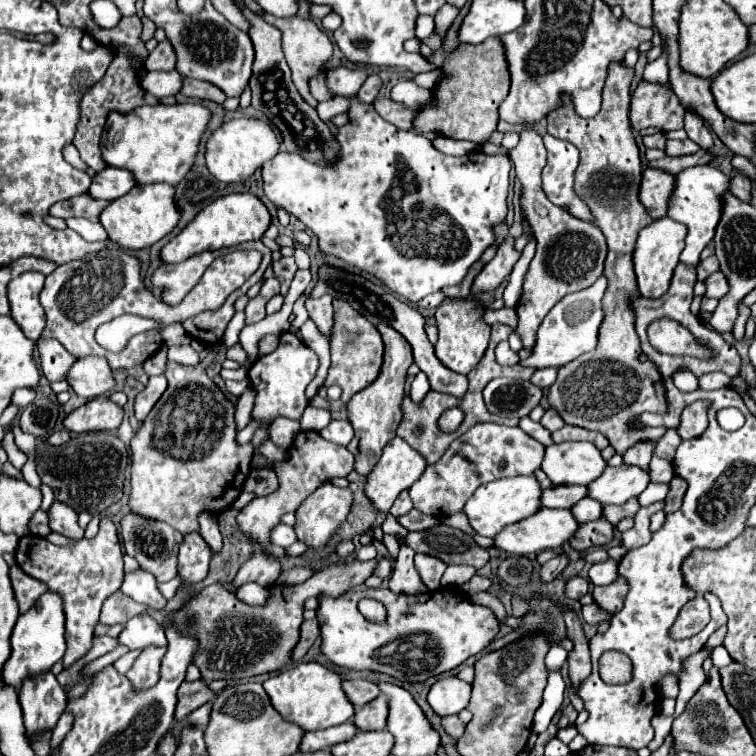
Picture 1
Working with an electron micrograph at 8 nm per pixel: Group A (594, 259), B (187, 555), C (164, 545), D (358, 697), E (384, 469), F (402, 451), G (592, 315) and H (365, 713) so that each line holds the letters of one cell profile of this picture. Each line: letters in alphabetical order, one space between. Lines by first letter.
A
B
C
D
E F
G
H

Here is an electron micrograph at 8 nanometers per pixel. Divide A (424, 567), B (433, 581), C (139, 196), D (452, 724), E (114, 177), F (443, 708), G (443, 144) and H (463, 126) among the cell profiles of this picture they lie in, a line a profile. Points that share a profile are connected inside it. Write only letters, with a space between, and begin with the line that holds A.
A B
C
D
E
F
G
H

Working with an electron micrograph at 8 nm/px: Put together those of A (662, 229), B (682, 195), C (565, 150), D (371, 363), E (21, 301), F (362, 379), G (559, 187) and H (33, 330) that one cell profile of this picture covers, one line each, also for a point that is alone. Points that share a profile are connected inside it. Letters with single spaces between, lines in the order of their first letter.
A
B
C G
D F
E H

